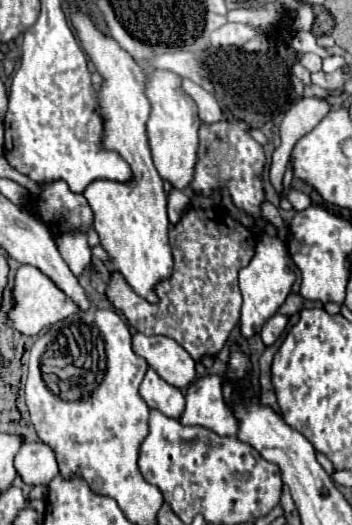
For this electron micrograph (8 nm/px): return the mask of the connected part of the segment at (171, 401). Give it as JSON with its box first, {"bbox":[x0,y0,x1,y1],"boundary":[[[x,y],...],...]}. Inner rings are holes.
{"bbox":[140,368,186,418],"boundary":[[[152,368],[146,372],[140,384],[140,396],[144,398],[148,408],[156,408],[172,418],[180,418],[186,406],[182,392],[176,386],[164,382]]]}

